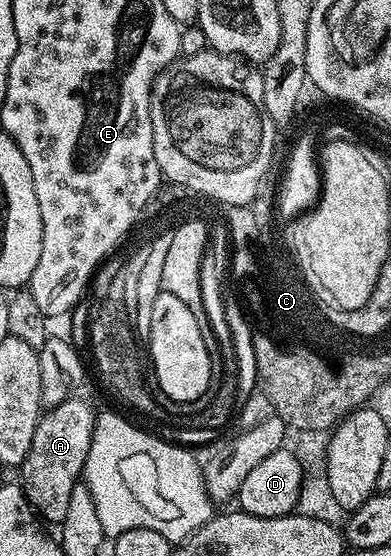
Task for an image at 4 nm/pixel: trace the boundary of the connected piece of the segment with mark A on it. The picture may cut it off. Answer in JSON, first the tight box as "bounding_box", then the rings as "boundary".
{"bounding_box":[19,394,95,526],"boundary":[[[74,394],[59,402],[59,406],[42,411],[41,421],[35,426],[35,434],[31,438],[31,450],[19,465],[19,480],[25,489],[25,497],[38,517],[50,525],[53,523],[53,526],[60,525],[61,520],[67,518],[71,490],[75,490],[82,479],[93,441],[95,408],[80,400],[79,396]]]}

